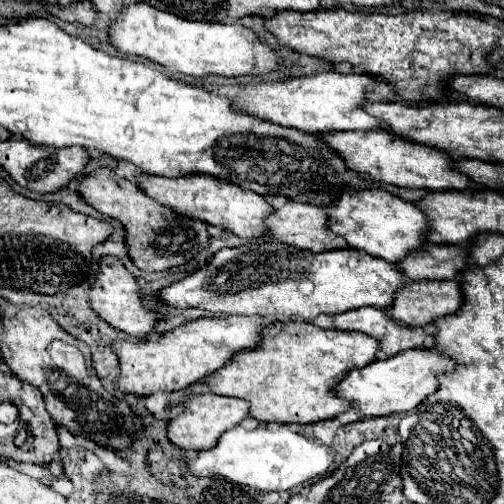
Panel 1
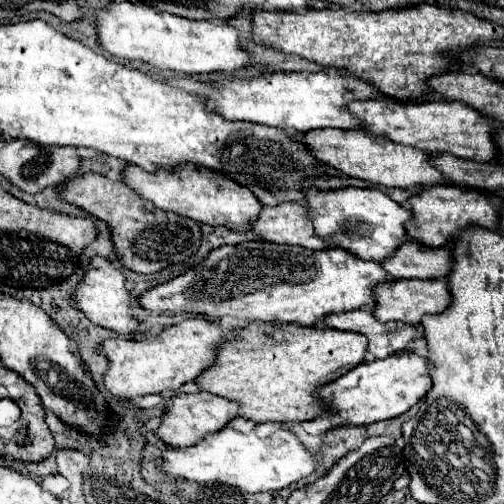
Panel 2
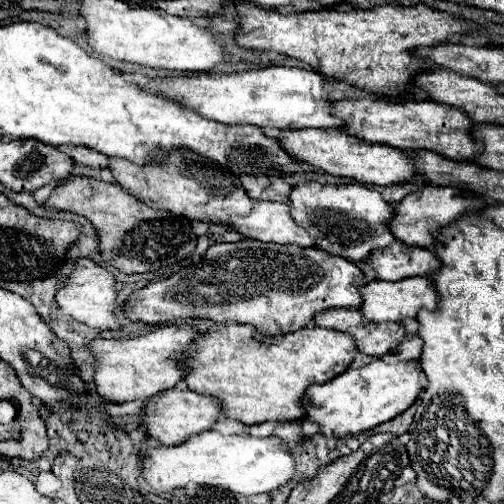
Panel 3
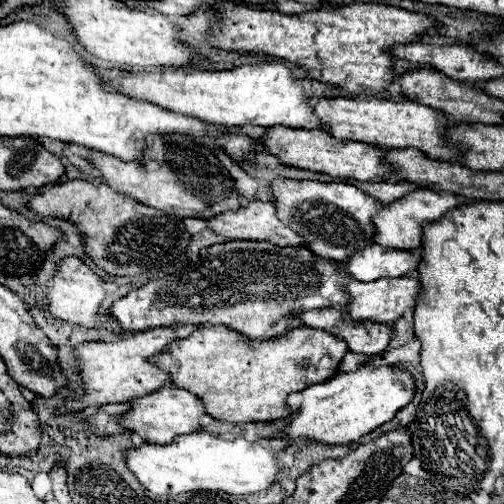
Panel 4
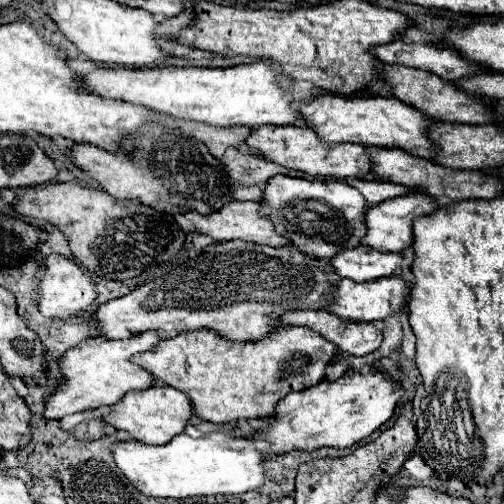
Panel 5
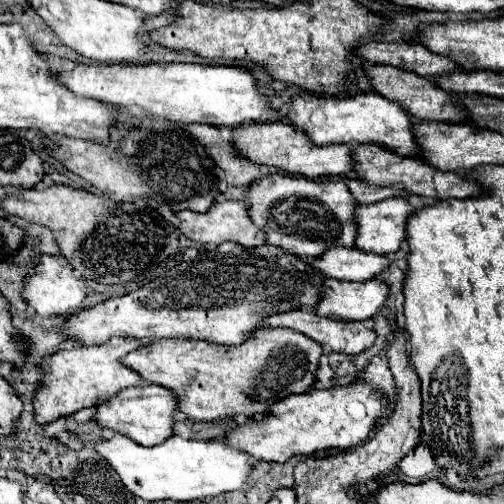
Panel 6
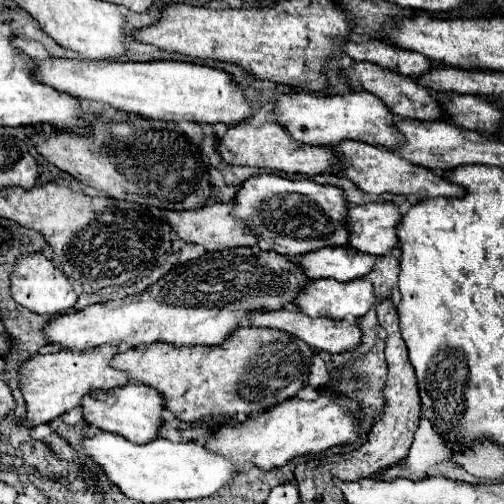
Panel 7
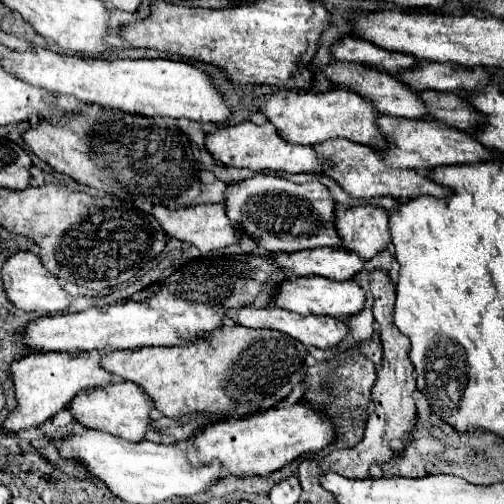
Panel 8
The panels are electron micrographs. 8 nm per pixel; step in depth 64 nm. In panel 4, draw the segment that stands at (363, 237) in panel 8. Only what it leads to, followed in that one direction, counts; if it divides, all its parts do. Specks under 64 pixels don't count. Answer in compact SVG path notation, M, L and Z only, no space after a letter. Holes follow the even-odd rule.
M418 188L414 192L410 192L404 198L394 200L392 204L384 204L374 220L374 228L376 228L376 236L374 236L374 244L380 244L384 248L400 248L400 250L410 250L410 248L420 248L422 242L422 224L424 222L432 222L438 220L440 216L444 216L446 212L450 212L452 208L458 206L458 198L454 194L446 194L446 192L432 192L428 188Z

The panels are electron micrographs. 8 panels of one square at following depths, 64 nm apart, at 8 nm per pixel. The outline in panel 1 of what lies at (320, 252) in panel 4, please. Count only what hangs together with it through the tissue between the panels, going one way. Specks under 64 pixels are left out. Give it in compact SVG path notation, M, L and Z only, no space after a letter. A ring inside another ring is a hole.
M362 190L362 192L342 192L328 212L328 230L342 236L350 248L364 250L370 256L388 260L392 264L400 262L410 250L426 244L428 220L410 202L392 196L386 190Z

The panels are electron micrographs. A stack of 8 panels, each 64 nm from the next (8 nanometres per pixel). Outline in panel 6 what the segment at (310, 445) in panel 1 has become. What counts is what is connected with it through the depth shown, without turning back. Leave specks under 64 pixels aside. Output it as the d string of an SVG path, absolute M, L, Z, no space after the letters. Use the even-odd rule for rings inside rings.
M112 434L108 438L98 440L96 444L96 452L116 470L116 474L120 476L120 482L124 484L126 490L130 490L134 496L140 496L142 500L148 502L156 502L156 500L202 500L202 498L212 498L230 490L242 490L248 476L250 476L250 456L244 452L238 452L236 448L226 446L220 440L190 440L190 438L180 438L180 436L172 436L168 438L164 444L156 444L156 446L140 446L134 440L122 436L122 434Z

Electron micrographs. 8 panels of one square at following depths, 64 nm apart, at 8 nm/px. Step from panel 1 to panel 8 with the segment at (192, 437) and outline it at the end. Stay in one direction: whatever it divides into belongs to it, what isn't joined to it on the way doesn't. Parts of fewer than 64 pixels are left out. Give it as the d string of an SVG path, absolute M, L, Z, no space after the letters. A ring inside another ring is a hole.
M114 382L114 384L106 384L104 388L88 388L76 394L76 400L68 404L68 410L72 412L72 418L86 428L110 432L128 442L140 442L148 432L148 424L150 424L148 412L152 410L152 402L136 384Z

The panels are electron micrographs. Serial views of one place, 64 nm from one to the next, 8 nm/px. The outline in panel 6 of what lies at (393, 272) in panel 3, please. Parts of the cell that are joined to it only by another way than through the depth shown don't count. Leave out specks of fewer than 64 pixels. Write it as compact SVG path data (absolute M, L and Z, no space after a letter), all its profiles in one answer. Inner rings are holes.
M328 248L324 256L316 258L310 266L316 272L322 272L324 278L336 278L336 280L348 280L348 282L364 282L378 276L386 266L390 264L390 258L378 256L372 252L362 252L358 248Z

